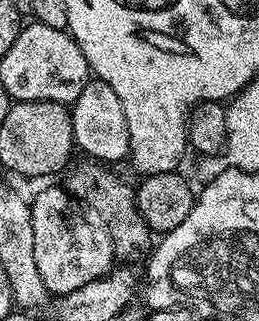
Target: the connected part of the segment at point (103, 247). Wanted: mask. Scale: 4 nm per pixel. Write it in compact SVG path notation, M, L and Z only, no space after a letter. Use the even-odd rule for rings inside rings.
M53 185L50 189L41 189L37 198L32 198L31 223L35 223L35 267L39 267L39 275L43 275L43 283L50 294L60 295L75 291L75 287L83 287L83 283L91 283L102 277L115 265L113 244L105 226L88 216L81 221L77 217L65 217L65 201L71 196L68 188Z

